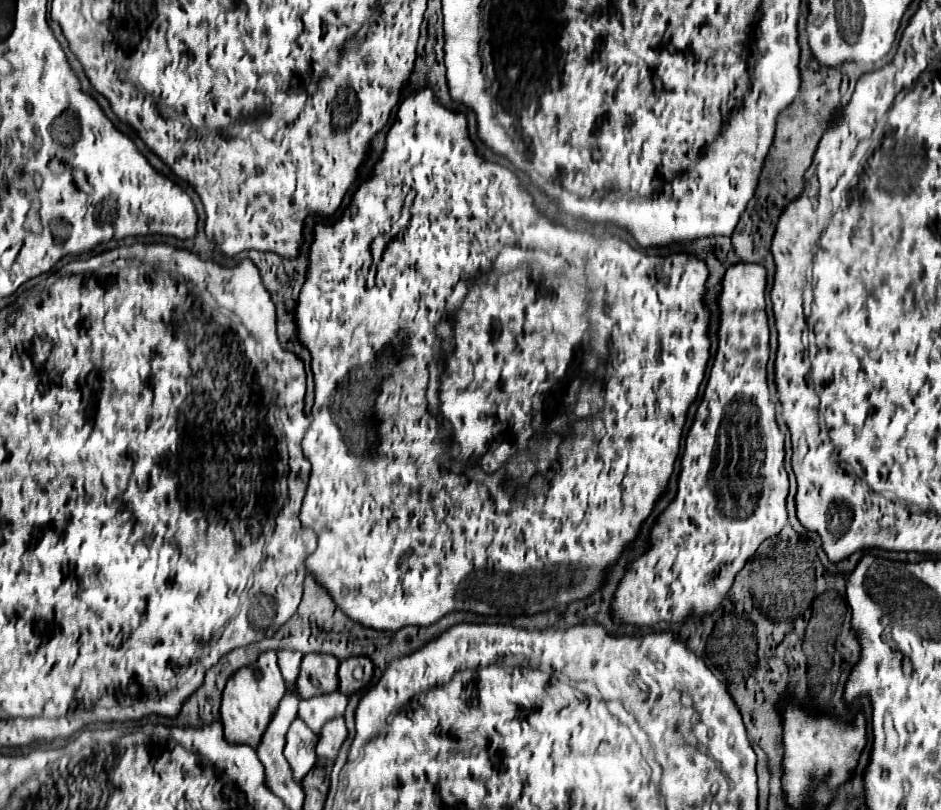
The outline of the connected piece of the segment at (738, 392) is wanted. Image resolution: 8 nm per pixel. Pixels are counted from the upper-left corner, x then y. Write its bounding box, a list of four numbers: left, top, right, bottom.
[612,263,788,625]

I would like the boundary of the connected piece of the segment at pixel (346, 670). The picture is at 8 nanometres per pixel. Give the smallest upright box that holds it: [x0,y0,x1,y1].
[338,657,374,697]

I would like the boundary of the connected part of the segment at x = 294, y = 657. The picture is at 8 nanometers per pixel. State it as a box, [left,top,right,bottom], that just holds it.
[278,651,302,685]

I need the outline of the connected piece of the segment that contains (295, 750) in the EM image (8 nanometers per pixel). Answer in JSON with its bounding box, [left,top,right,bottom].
[284,719,318,781]

